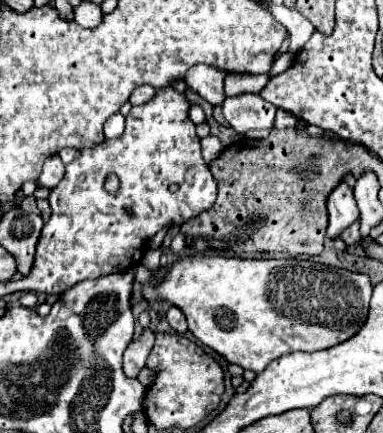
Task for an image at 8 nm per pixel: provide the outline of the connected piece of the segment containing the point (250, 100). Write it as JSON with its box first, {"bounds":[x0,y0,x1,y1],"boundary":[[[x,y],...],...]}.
{"bounds":[221,94,277,136],"boundary":[[[239,94],[225,98],[221,108],[225,120],[239,136],[243,136],[253,126],[259,126],[259,130],[271,130],[275,124],[277,108],[271,102],[265,102],[259,94]]]}

